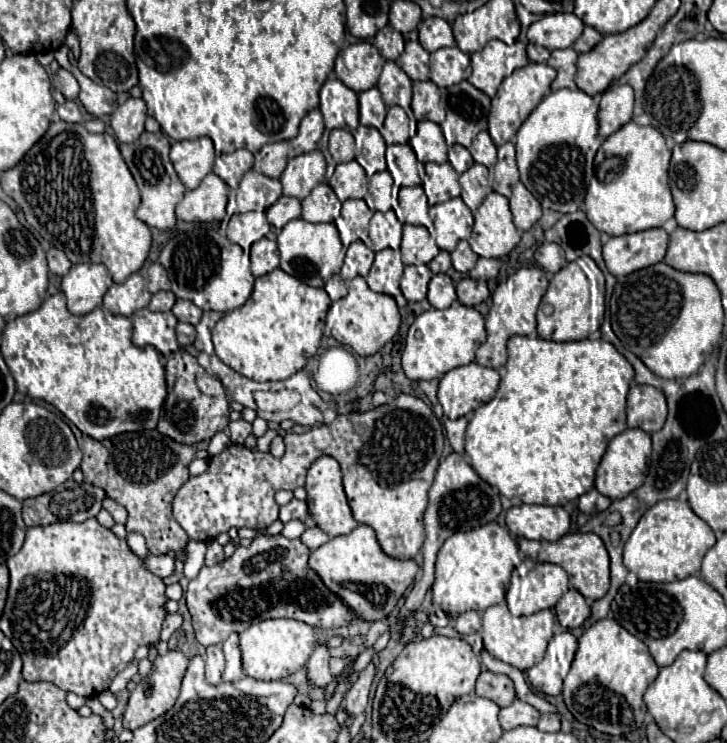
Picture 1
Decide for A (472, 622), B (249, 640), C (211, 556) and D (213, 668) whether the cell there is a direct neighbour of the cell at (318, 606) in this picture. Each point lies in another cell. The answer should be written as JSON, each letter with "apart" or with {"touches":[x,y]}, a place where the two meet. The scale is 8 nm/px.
{"A":"apart","B":{"touches":[279,617]},"C":{"touches":[215,564]},"D":{"touches":[213,644]}}

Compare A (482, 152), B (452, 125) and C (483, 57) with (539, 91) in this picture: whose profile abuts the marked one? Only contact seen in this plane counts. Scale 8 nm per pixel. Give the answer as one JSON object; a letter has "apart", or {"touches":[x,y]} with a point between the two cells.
{"A":{"touches":[491,138]},"B":{"touches":[488,113]},"C":{"touches":[497,89]}}

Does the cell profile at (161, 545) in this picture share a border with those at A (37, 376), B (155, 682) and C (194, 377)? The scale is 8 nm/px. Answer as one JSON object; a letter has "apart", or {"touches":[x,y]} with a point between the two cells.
{"A":{"touches":[118,434]},"B":"apart","C":{"touches":[173,438]}}

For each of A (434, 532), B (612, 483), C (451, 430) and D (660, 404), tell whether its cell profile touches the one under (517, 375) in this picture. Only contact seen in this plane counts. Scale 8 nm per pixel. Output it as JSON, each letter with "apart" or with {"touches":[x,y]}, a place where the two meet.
{"A":{"touches":[480,476]},"B":{"touches":[604,453]},"C":{"touches":[464,437]},"D":{"touches":[625,405]}}

